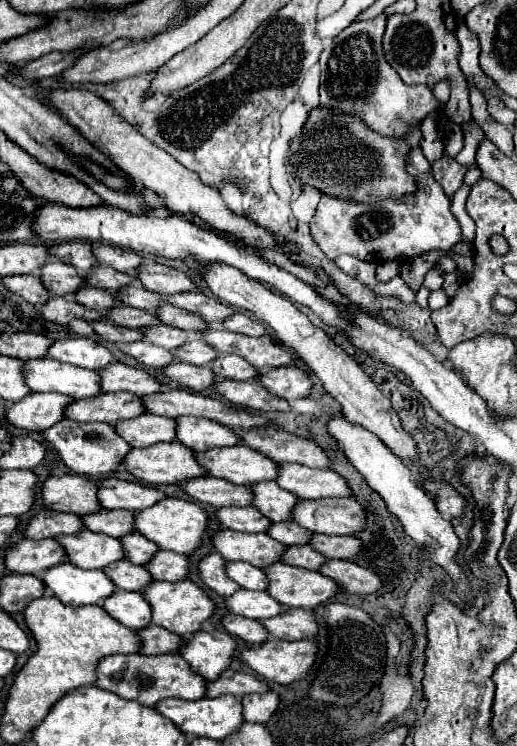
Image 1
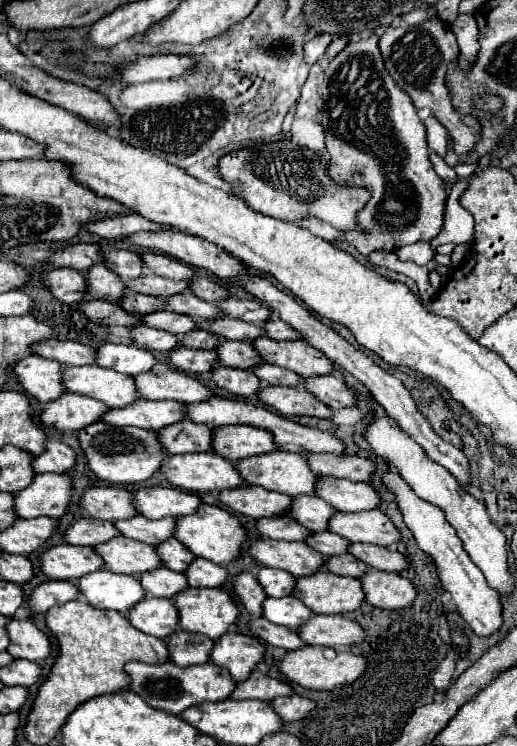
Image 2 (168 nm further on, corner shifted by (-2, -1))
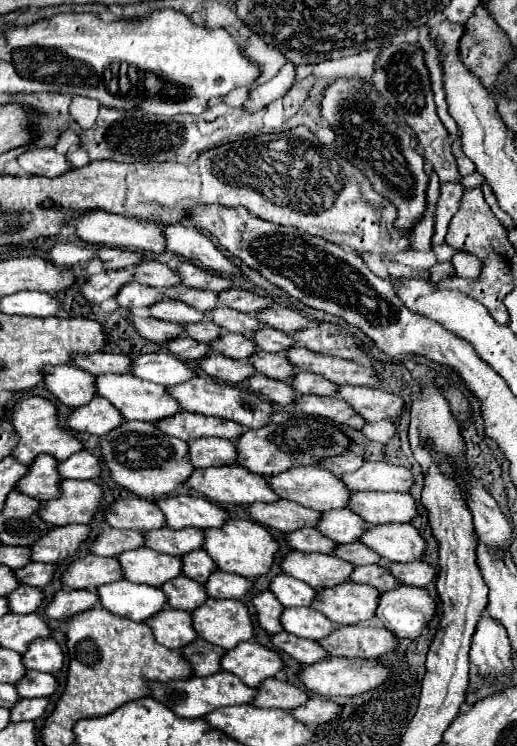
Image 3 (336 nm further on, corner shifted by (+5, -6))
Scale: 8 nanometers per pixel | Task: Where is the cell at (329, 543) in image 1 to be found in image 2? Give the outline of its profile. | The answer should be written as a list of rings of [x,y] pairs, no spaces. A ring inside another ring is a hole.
[[[352,543],[350,553],[368,563],[372,569],[378,571],[390,571],[390,573],[402,573],[410,567],[410,561],[406,555],[394,549],[386,547],[376,547],[376,545],[366,545],[366,543]]]

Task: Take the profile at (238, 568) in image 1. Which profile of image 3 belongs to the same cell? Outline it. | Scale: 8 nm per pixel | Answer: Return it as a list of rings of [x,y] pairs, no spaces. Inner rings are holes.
[[[277,574],[271,580],[269,590],[283,606],[309,606],[315,596],[315,590],[311,590],[309,584],[285,574]]]

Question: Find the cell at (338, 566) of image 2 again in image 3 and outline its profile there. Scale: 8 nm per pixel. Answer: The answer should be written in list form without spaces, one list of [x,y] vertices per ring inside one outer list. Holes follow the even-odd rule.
[[[357,566],[351,576],[349,576],[353,582],[361,582],[361,584],[369,584],[373,588],[377,588],[379,592],[385,592],[385,590],[391,590],[397,586],[397,580],[389,574],[389,570],[385,570],[383,566]]]

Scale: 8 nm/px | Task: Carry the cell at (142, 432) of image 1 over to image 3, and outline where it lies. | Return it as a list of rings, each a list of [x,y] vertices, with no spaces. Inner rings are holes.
[[[193,438],[187,440],[189,458],[195,468],[209,468],[209,466],[225,466],[235,464],[235,446],[231,440],[223,438]]]

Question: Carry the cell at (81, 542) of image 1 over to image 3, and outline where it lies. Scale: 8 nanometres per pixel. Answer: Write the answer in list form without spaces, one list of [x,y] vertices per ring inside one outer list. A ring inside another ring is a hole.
[[[135,548],[121,552],[115,556],[119,560],[121,572],[125,580],[155,586],[155,582],[161,586],[167,580],[173,580],[181,574],[181,560],[177,556],[161,554],[149,548]]]

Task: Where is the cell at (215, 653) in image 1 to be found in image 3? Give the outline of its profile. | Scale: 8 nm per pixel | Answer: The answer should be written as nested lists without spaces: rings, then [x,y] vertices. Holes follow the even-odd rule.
[[[239,642],[221,656],[221,670],[227,670],[243,680],[243,684],[257,688],[265,678],[275,676],[283,662],[275,650],[257,642]]]

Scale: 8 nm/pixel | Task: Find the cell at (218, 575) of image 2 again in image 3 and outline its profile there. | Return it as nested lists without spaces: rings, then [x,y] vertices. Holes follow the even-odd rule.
[[[213,570],[209,580],[203,584],[207,596],[211,598],[241,598],[245,592],[251,590],[253,582],[239,576],[239,574],[227,574],[223,570]]]

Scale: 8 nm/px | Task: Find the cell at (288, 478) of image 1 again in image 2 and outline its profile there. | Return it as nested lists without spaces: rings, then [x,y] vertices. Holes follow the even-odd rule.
[[[320,477],[318,497],[326,499],[338,511],[370,511],[380,507],[380,493],[368,483],[354,483],[350,479],[334,479],[334,477]]]

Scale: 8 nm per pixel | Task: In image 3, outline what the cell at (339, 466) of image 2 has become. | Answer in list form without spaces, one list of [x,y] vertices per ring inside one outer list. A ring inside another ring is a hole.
[[[365,462],[359,470],[341,474],[341,482],[349,490],[409,492],[413,476],[403,466],[393,466],[387,462]]]

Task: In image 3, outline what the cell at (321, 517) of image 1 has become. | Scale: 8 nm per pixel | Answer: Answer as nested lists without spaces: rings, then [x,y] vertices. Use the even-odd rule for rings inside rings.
[[[377,524],[369,526],[359,542],[373,548],[381,558],[391,562],[413,562],[425,552],[425,542],[411,524]]]

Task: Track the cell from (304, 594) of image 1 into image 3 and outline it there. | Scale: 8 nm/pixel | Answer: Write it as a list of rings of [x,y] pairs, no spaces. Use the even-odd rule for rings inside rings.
[[[343,582],[333,588],[323,588],[313,598],[311,608],[333,620],[333,624],[355,624],[375,616],[379,590],[367,584]]]

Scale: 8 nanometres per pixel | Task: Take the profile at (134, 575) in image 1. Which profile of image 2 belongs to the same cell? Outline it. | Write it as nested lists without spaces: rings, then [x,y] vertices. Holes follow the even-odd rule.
[[[158,567],[146,575],[138,575],[138,579],[142,581],[142,587],[146,587],[148,595],[166,597],[166,599],[174,599],[178,591],[184,591],[188,587],[186,575],[176,573],[168,567]]]

